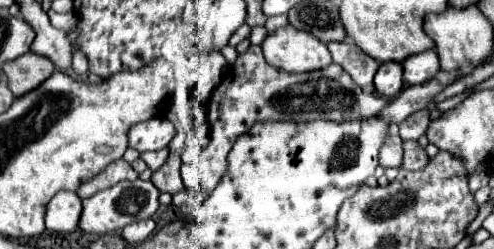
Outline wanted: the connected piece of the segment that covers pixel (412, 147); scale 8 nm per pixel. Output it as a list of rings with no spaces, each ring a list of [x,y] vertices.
[[[403,141],[403,149],[405,149],[403,167],[407,171],[419,171],[419,169],[425,169],[427,167],[429,157],[427,157],[425,149],[417,141]]]

